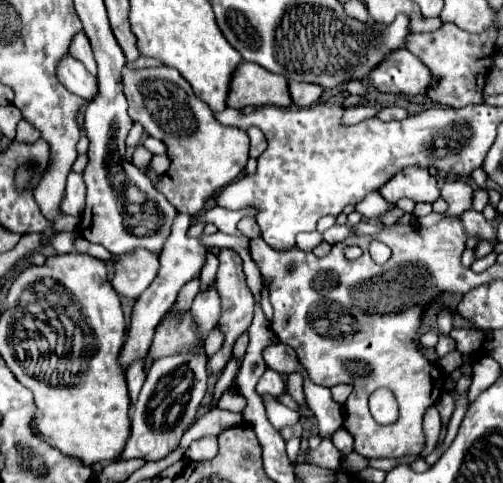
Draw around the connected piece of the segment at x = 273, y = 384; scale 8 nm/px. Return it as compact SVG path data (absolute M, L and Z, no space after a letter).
M266 368L266 372L262 374L262 378L256 384L256 392L258 394L272 394L274 398L286 394L286 386L282 384L282 376L278 372L274 372L272 368Z

